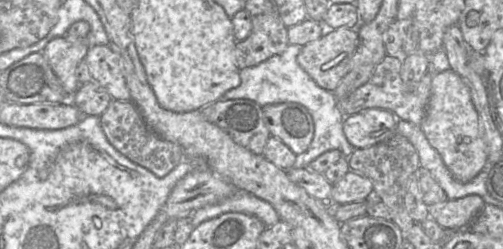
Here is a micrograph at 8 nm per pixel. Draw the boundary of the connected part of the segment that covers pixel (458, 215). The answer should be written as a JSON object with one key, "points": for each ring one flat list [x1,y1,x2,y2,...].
{"points":[[475,194,428,206,429,218,435,220,444,229,465,229,478,215,485,201]]}

